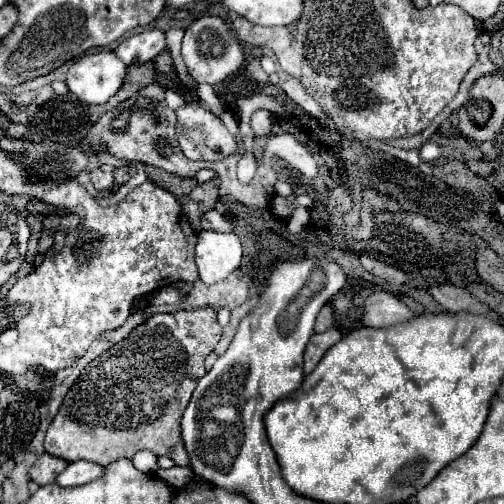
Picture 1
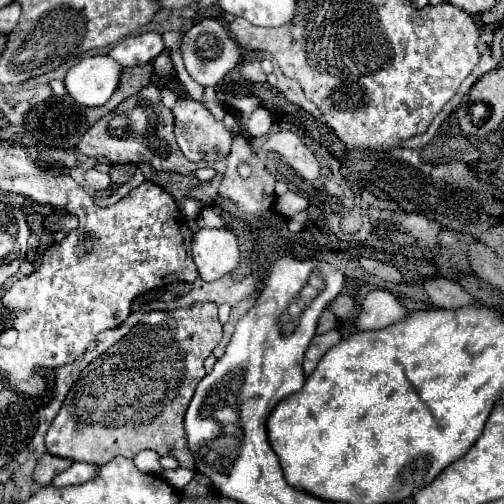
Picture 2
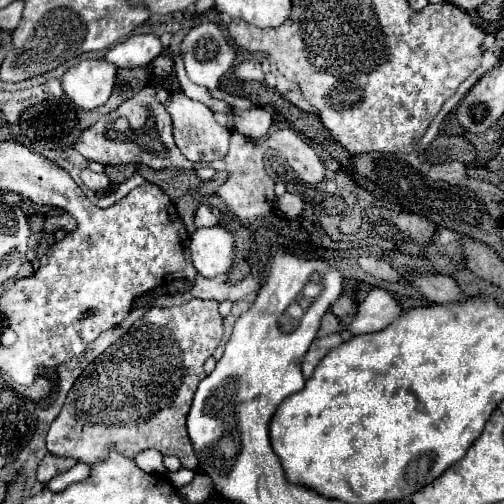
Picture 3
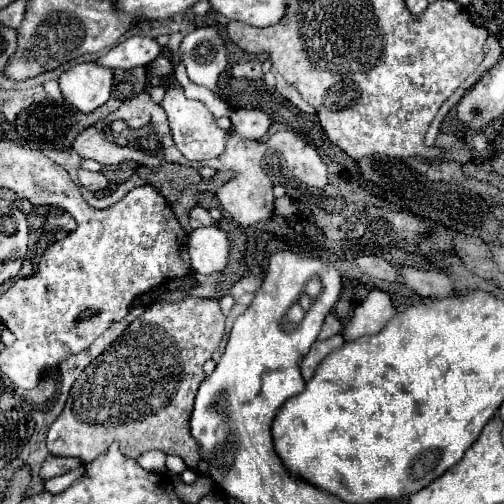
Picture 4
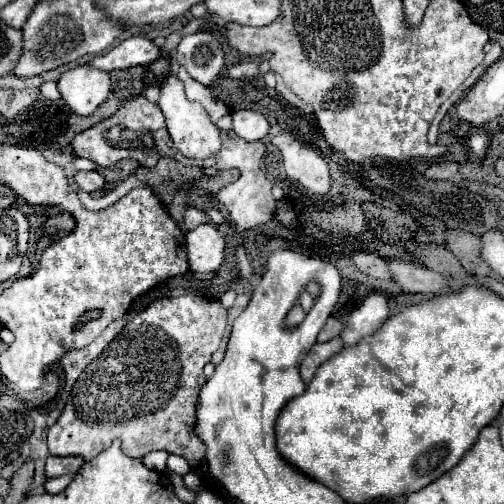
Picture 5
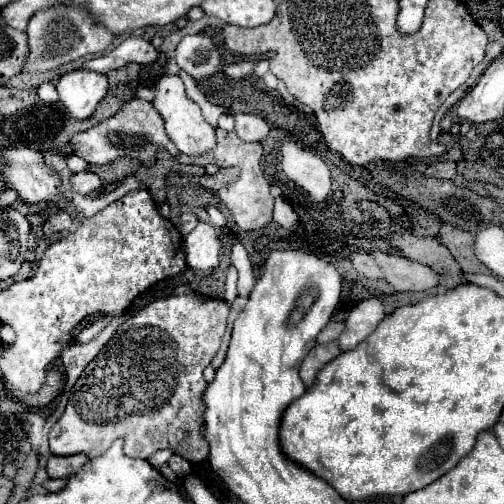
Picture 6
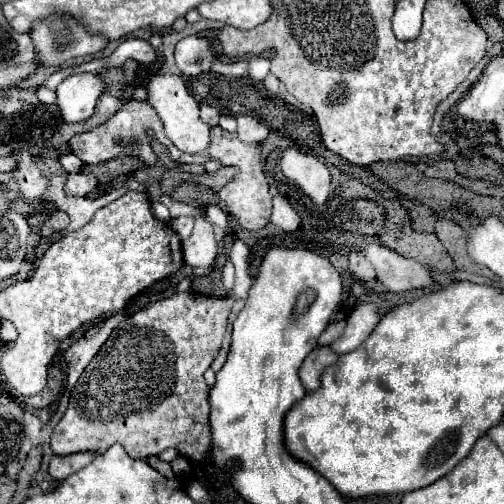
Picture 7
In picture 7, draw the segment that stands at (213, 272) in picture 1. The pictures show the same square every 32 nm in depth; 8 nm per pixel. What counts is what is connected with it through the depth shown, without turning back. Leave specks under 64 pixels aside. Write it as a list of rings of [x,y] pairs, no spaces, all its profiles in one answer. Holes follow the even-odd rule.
[[[194,214],[194,228],[188,240],[182,242],[182,250],[184,250],[184,260],[190,266],[212,266],[218,254],[218,244],[214,240],[214,232],[212,232],[212,224],[202,216],[202,214]]]

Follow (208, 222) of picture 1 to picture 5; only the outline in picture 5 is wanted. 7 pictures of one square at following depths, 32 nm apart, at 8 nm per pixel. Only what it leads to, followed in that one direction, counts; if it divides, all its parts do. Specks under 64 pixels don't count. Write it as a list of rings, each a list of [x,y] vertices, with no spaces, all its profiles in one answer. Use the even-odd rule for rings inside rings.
[[[188,208],[186,212],[184,212],[184,230],[188,232],[188,230],[194,230],[198,224],[202,224],[202,222],[206,222],[206,218],[204,218],[204,214],[200,212],[200,210],[196,210],[196,208]]]

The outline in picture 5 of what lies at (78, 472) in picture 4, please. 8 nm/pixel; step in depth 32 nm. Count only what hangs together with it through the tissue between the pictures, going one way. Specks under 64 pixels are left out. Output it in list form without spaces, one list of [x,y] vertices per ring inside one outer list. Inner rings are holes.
[[[60,476],[60,478],[50,478],[50,480],[46,480],[46,484],[44,484],[44,488],[50,492],[50,494],[58,494],[58,492],[62,492],[68,484],[70,484],[70,480],[72,480],[72,476]]]

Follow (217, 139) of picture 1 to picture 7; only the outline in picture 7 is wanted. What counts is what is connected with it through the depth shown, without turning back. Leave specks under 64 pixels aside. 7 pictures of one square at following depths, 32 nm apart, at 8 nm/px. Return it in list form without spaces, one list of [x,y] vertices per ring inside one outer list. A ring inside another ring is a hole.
[[[156,74],[148,80],[148,98],[146,102],[158,112],[166,136],[174,142],[174,146],[178,146],[180,150],[194,154],[200,152],[208,146],[210,142],[210,124],[200,120],[200,110],[198,110],[198,102],[188,94],[186,84],[180,76],[170,76],[170,74]]]

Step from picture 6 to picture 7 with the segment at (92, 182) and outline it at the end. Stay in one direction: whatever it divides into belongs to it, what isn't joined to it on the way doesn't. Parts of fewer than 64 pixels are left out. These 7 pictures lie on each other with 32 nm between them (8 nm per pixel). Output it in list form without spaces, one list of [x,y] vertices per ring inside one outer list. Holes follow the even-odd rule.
[[[70,174],[64,190],[68,196],[86,196],[98,186],[98,180],[92,174]]]

